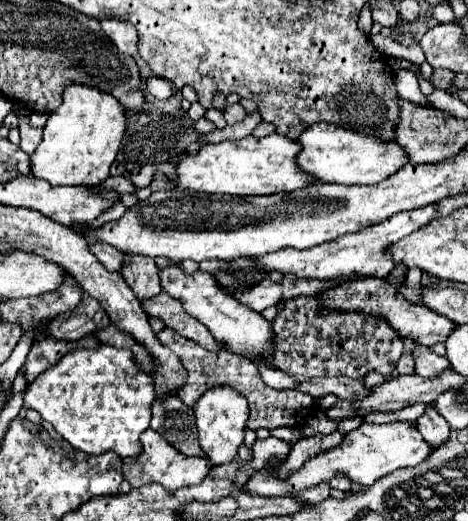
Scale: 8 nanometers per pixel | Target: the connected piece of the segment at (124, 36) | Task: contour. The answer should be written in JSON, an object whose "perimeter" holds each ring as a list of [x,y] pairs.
{"perimeter":[[[101,20],[103,32],[111,38],[111,42],[119,48],[125,56],[139,54],[139,34],[137,30],[123,20]]]}

